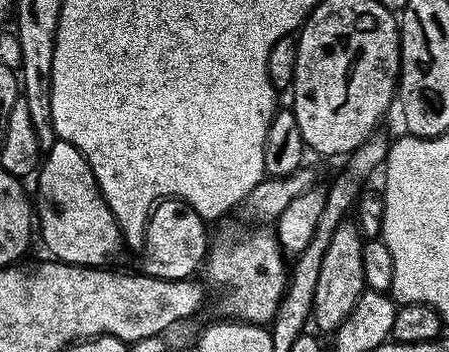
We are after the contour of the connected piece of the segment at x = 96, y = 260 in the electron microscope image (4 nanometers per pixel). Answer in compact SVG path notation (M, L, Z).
M55 138L54 144L45 148L36 172L38 179L38 199L36 195L36 227L42 230L42 243L51 251L53 258L59 263L71 263L77 267L105 268L121 251L124 251L120 225L108 209L108 201L104 201L104 193L100 193L100 185L88 165L86 156L68 141Z

